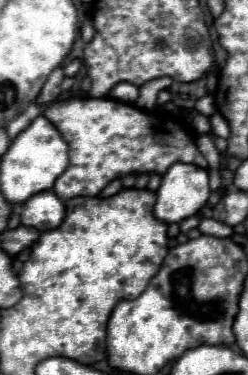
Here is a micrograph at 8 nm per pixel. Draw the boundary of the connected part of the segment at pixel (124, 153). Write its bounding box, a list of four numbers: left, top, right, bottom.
[44,97,208,201]

